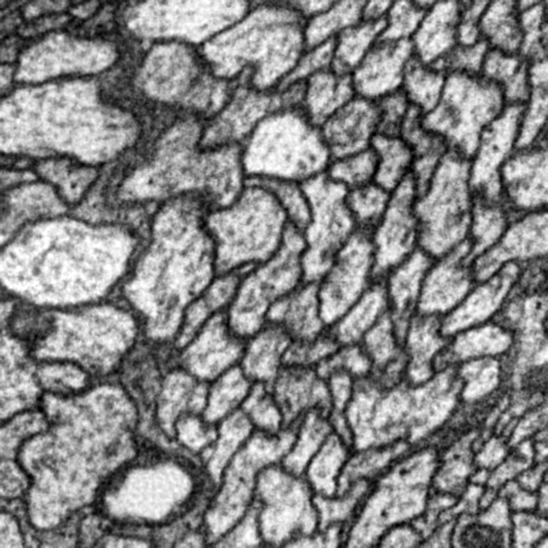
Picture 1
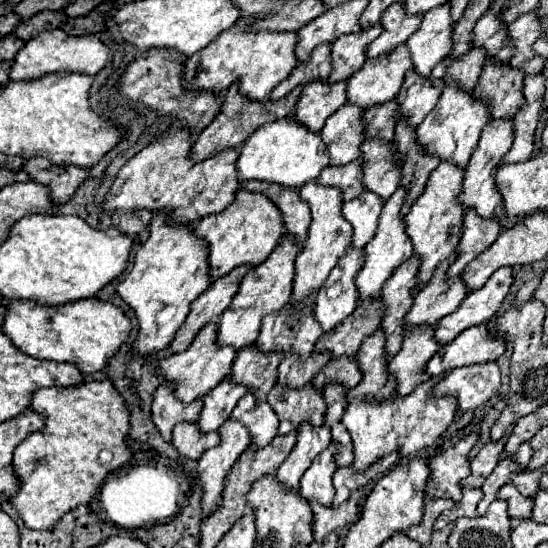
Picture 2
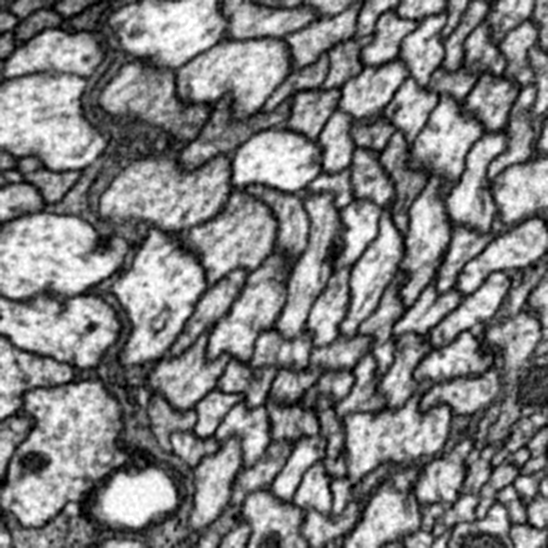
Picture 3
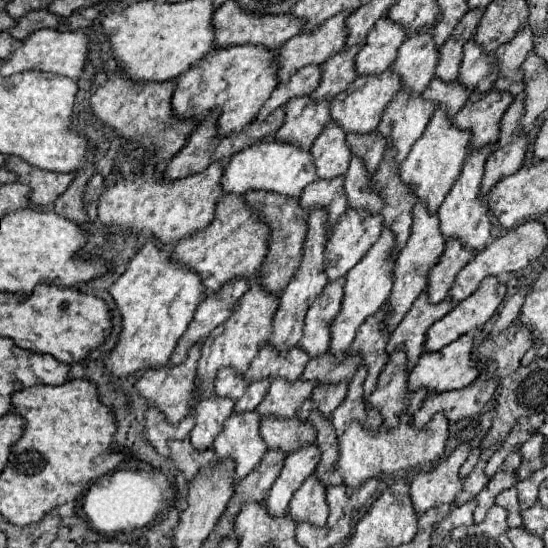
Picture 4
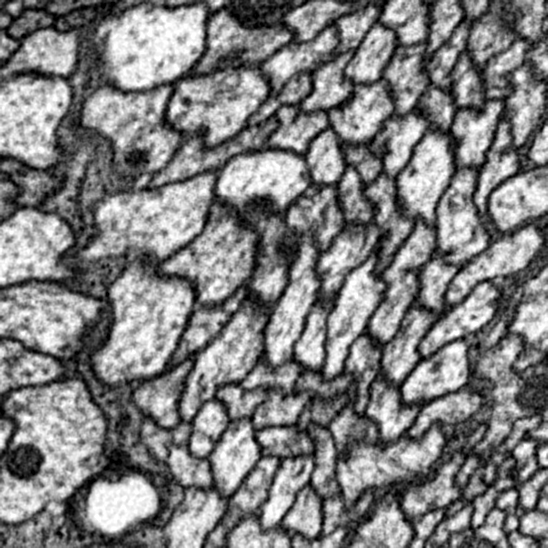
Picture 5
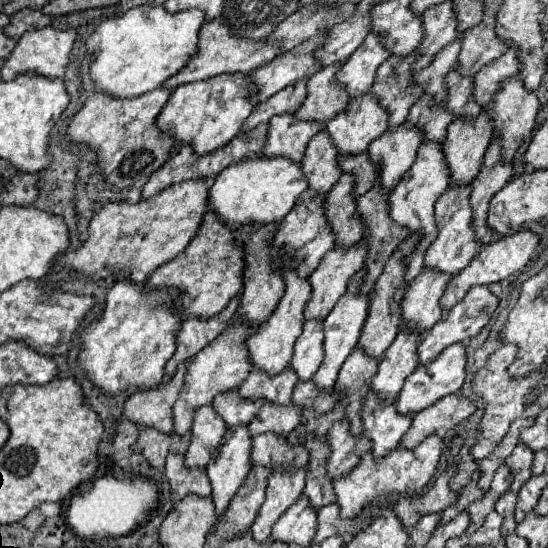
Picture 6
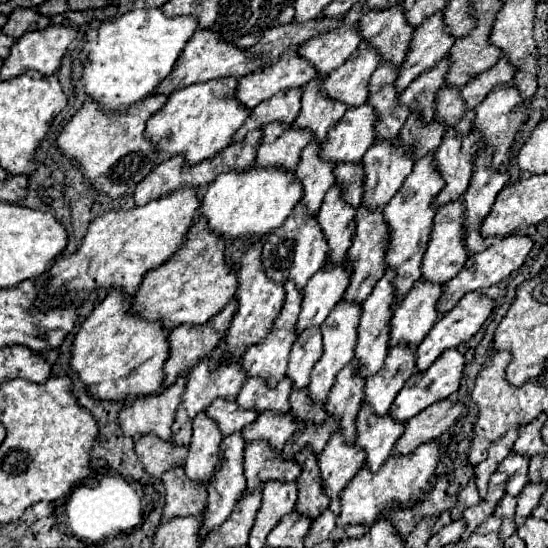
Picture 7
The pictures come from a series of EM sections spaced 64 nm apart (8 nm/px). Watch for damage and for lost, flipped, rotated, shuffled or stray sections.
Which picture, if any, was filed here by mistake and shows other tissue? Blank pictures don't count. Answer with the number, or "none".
none

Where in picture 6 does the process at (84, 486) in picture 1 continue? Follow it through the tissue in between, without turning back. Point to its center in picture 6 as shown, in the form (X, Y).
(55, 435)

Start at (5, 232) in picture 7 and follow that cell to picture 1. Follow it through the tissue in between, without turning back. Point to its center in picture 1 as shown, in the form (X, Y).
(56, 263)

